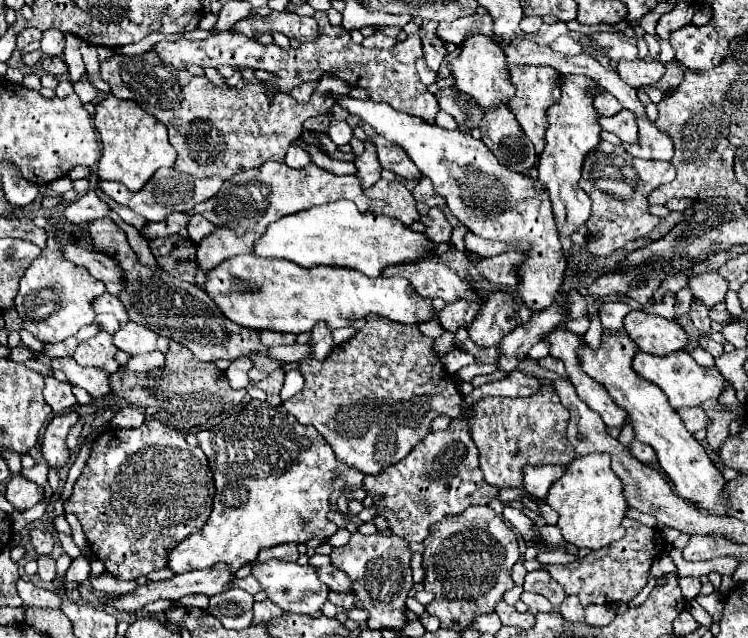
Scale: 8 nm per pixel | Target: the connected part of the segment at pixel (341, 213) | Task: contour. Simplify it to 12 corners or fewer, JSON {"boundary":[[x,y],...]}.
{"boundary":[[333,201],[271,223],[253,253],[379,277],[433,241]]}

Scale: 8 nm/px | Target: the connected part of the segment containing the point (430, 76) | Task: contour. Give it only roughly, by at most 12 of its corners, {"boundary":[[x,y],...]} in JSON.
{"boundary":[[423,56],[416,61],[421,82],[426,86],[438,81],[436,74],[426,66]]}

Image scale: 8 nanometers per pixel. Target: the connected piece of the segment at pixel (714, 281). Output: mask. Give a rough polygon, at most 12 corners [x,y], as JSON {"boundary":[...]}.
{"boundary":[[717,273],[691,277],[693,297],[709,309],[725,299],[729,283]]}

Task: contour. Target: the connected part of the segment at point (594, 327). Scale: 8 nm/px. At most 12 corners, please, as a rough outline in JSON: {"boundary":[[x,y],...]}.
{"boundary":[[599,312],[591,318],[583,339],[597,349],[601,343],[602,326]]}

